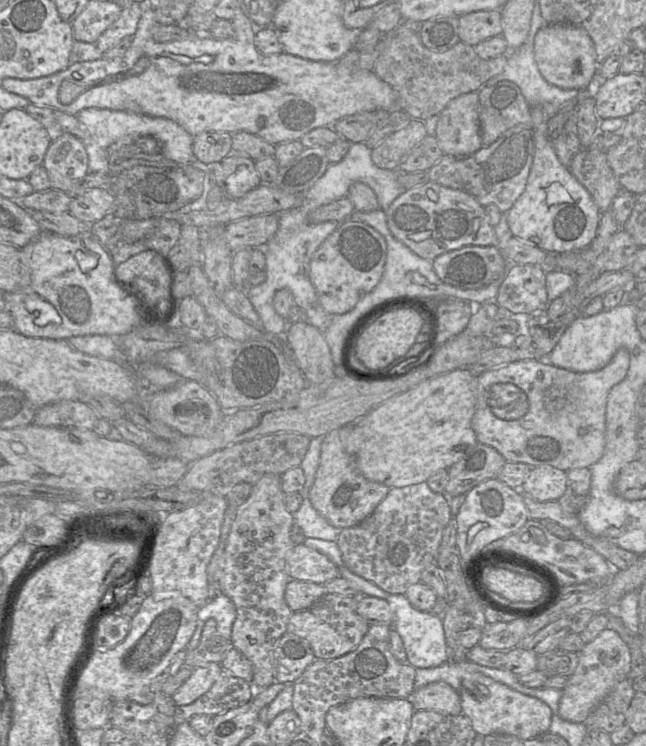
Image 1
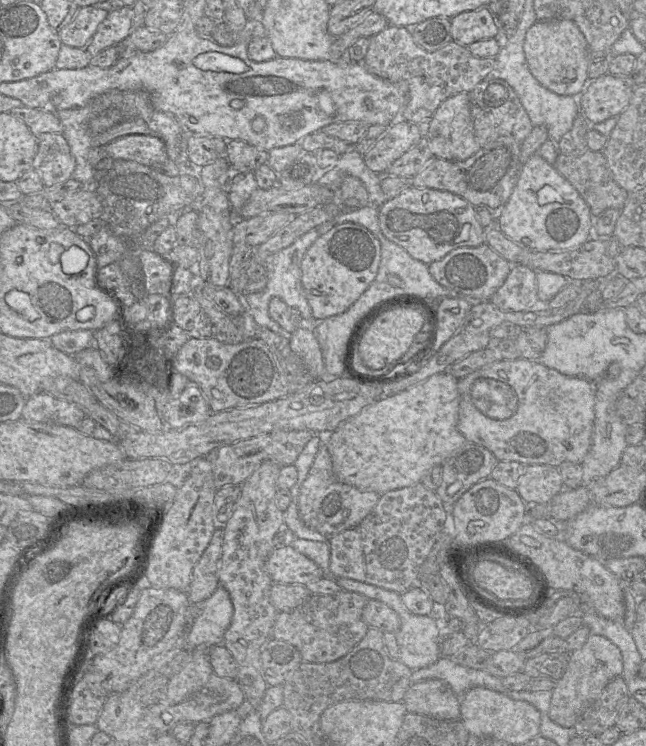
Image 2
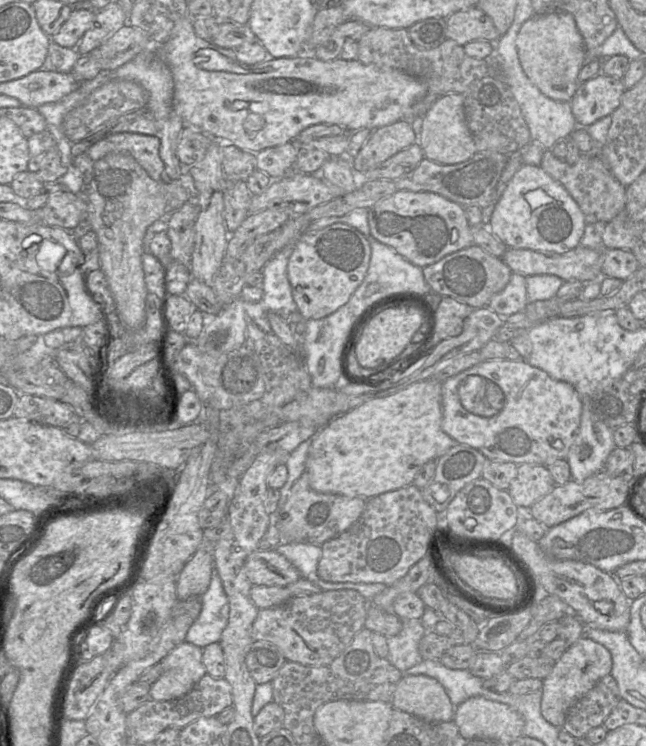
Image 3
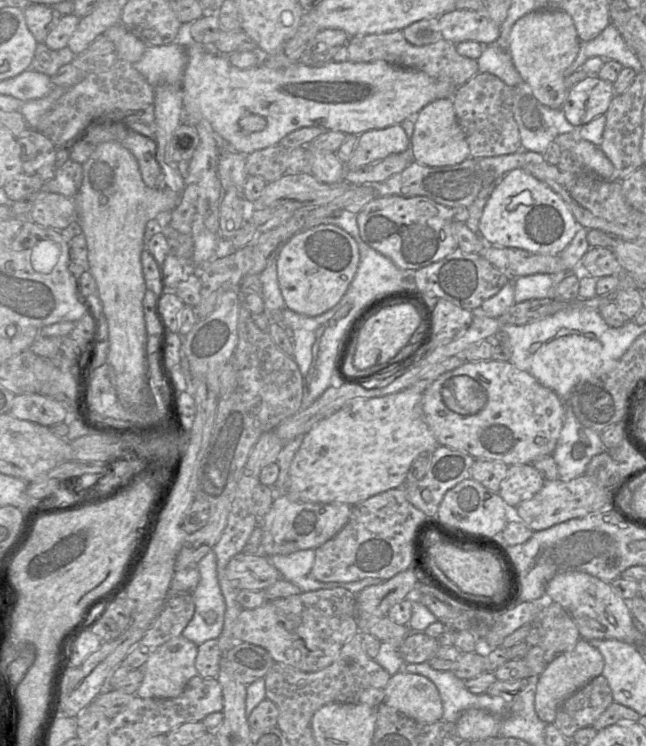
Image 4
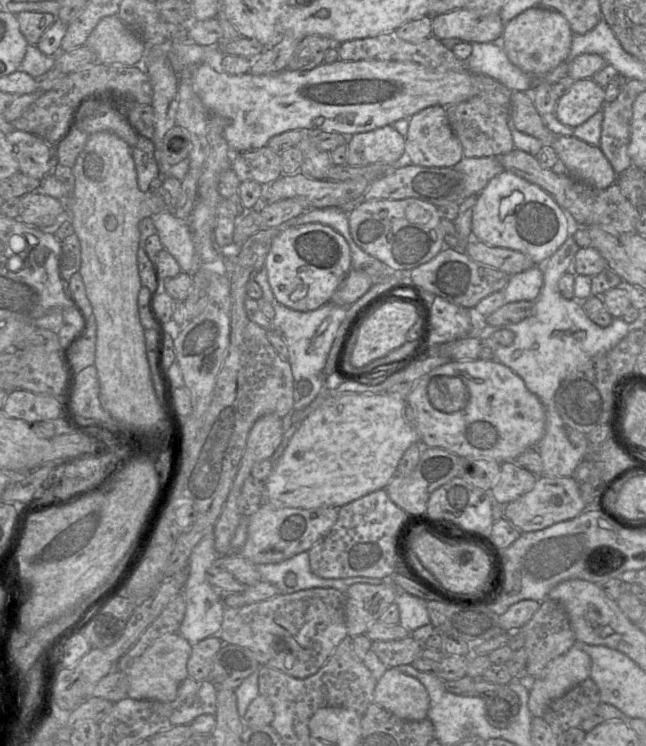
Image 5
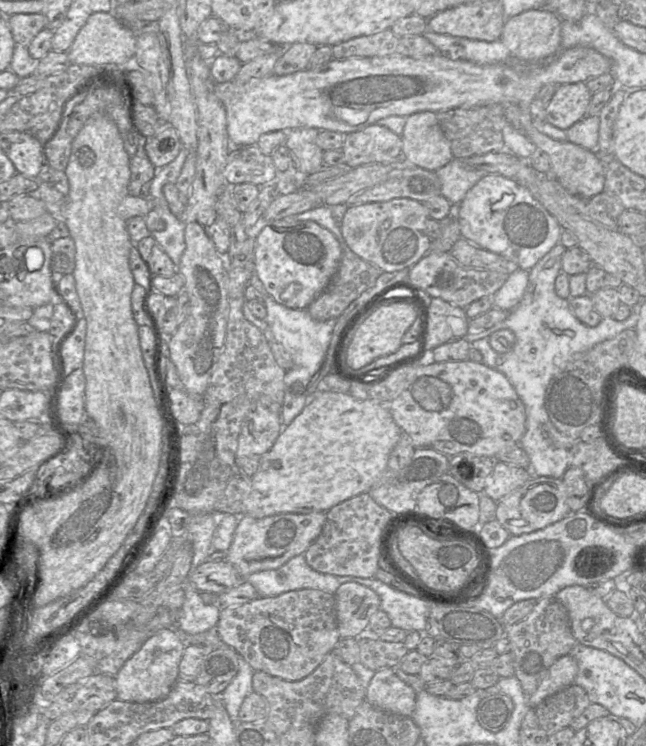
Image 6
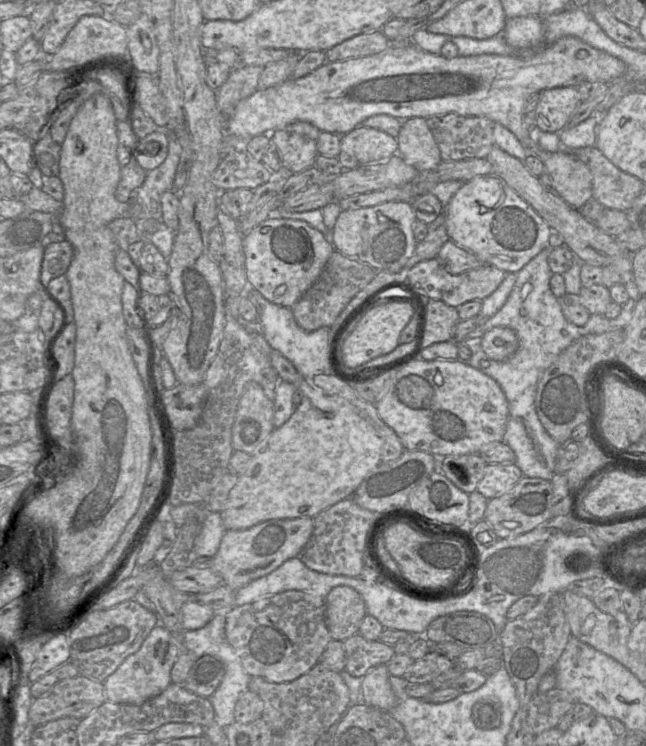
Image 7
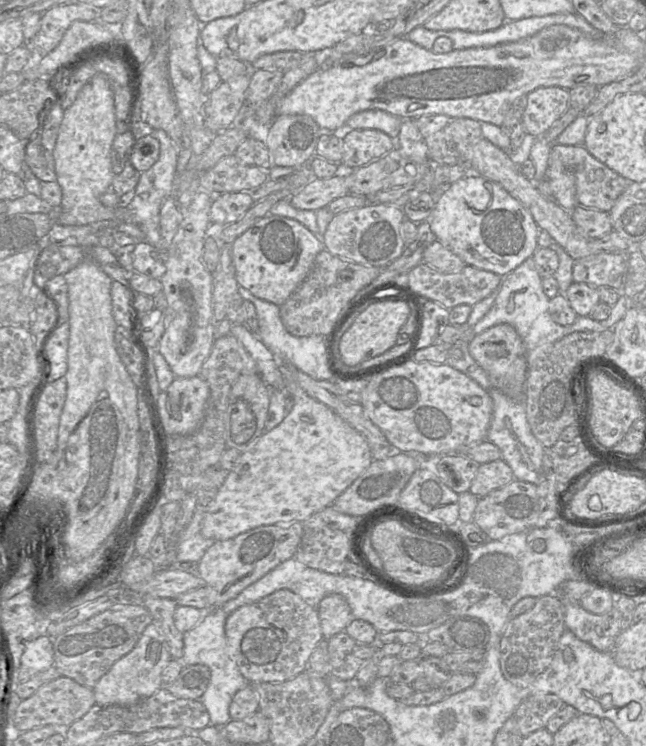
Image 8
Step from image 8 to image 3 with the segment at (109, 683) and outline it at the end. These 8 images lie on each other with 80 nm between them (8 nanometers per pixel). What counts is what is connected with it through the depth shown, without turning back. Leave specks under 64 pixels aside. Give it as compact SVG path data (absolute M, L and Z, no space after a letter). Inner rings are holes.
M186 641L172 649L160 664L163 672L149 692L155 701L173 700L186 695L207 674L202 662L202 648Z

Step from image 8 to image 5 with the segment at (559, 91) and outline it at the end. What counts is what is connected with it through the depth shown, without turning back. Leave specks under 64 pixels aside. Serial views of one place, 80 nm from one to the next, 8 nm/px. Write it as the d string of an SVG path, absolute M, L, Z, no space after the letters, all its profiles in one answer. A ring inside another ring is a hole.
M592 78L577 80L558 98L554 114L557 119L570 127L577 127L595 113L602 111L605 104L605 87Z

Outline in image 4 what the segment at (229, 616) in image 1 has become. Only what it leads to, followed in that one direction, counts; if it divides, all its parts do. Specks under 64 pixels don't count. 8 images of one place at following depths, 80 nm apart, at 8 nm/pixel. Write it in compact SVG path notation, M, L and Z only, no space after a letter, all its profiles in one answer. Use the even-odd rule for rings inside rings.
M213 550L200 559L197 568L200 579L191 593L195 612L181 636L198 646L220 636L224 623L225 602L218 582Z

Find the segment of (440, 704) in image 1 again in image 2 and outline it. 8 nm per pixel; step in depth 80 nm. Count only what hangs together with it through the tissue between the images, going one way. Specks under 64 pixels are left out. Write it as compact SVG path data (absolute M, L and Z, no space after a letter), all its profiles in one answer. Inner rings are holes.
M439 679L412 684L402 700L407 712L439 720L460 719L460 699L450 686Z

